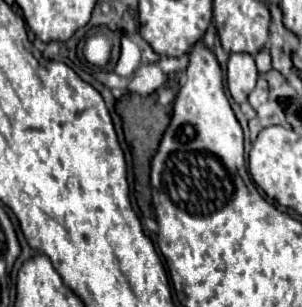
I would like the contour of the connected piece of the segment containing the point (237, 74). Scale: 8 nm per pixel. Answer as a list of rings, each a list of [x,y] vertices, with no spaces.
[[[230,53],[226,63],[228,91],[236,103],[244,103],[256,85],[258,69],[250,53]]]

